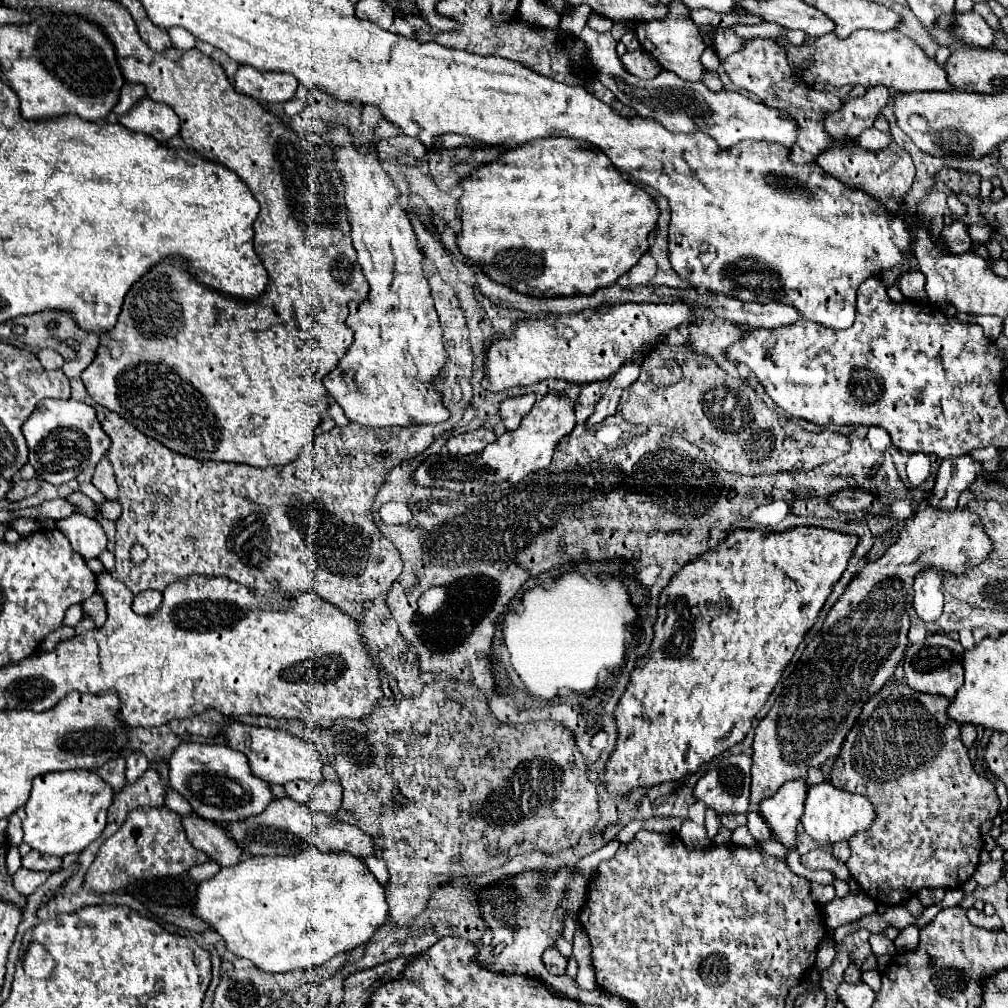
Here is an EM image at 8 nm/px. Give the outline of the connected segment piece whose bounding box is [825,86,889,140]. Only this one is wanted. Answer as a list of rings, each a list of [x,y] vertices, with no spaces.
[[[871,86],[867,88],[865,96],[847,100],[837,114],[831,114],[825,120],[825,128],[835,138],[857,138],[863,130],[871,128],[875,118],[879,116],[881,108],[889,102],[889,88],[887,86]]]

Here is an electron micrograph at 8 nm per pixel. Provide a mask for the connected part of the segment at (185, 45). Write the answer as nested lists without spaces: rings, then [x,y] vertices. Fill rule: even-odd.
[[[181,28],[169,30],[169,36],[173,40],[173,46],[179,48],[179,50],[191,50],[193,44],[195,44],[195,38],[187,30],[181,30]]]

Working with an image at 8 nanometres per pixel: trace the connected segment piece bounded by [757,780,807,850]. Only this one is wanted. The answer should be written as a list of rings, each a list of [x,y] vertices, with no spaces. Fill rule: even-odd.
[[[793,780],[785,782],[785,786],[781,786],[771,798],[757,804],[757,812],[767,822],[771,836],[791,850],[795,850],[797,824],[803,814],[805,796],[805,780]]]

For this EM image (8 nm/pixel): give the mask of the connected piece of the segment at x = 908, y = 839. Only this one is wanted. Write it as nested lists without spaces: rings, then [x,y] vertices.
[[[899,682],[885,684],[883,690],[863,706],[831,770],[831,784],[835,788],[867,796],[877,810],[873,826],[849,838],[851,858],[847,860],[847,868],[863,892],[881,904],[899,904],[923,886],[963,886],[979,864],[983,848],[979,824],[999,814],[995,786],[973,770],[969,750],[959,738],[959,726],[953,726],[953,722],[945,718],[945,706],[949,706],[947,698],[917,694]]]

